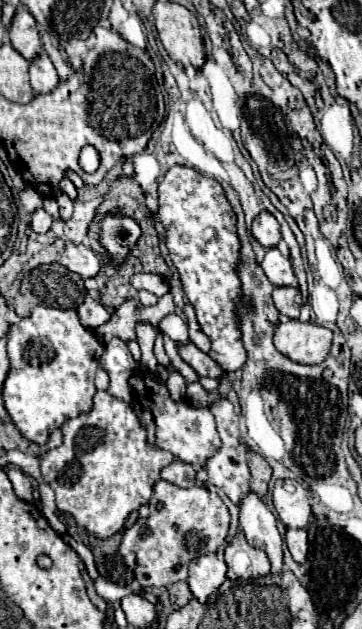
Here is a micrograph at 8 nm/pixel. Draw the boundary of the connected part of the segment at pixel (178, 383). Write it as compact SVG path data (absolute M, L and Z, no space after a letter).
M170 368L168 372L170 372L170 374L168 374L168 380L166 380L166 386L168 386L172 398L176 398L176 402L178 402L180 398L184 398L184 394L186 394L186 386L188 386L188 384L186 384L184 376L182 376L180 372L176 372L174 368Z

